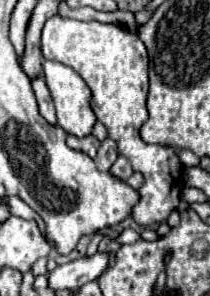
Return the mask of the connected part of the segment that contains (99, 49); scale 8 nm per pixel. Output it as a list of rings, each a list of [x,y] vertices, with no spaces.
[[[60,16],[46,20],[42,30],[42,54],[46,60],[56,60],[74,68],[92,90],[92,110],[96,118],[106,126],[108,138],[118,144],[118,152],[126,156],[136,172],[142,172],[148,186],[142,202],[132,210],[132,218],[142,224],[166,222],[170,212],[178,208],[182,192],[182,164],[178,154],[170,146],[146,144],[138,140],[142,122],[148,120],[146,96],[148,96],[148,54],[136,32],[124,30],[118,24],[80,22]]]

